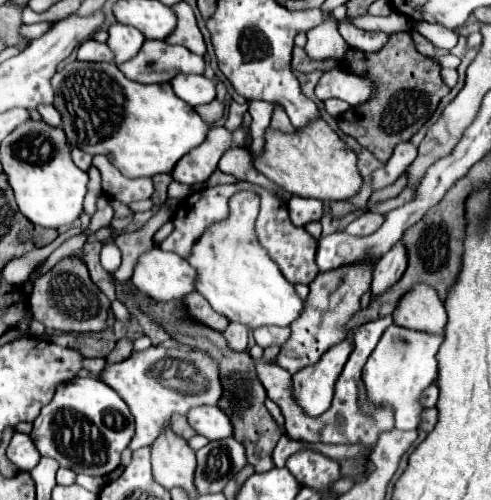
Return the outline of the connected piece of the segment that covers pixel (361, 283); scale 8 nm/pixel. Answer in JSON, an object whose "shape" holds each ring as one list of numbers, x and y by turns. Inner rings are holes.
{"shape":[[366,258,366,260,354,262,354,264,344,264,340,268,328,270,328,272,320,272,310,284,310,294,306,298,304,314,290,326,292,336,286,342,286,346,280,348,280,354,274,362,280,364,282,368,286,368,290,374,294,374,294,372,302,370,304,366,316,364,326,350,344,342,346,324,360,310,360,300,370,290,374,266,376,266,376,262]]}

